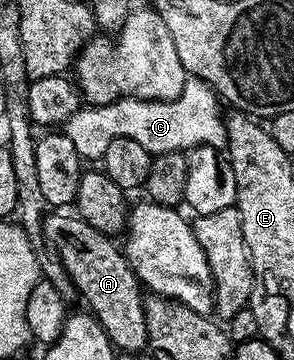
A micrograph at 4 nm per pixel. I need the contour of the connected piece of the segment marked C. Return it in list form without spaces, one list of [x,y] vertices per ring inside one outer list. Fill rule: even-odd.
[[[185,79],[182,94],[173,100],[137,100],[125,96],[112,104],[81,106],[62,125],[64,135],[74,142],[74,150],[85,161],[103,161],[106,146],[114,138],[134,138],[148,152],[184,152],[202,146],[223,149],[228,143],[228,126],[225,113],[220,113],[222,101],[205,80]]]

